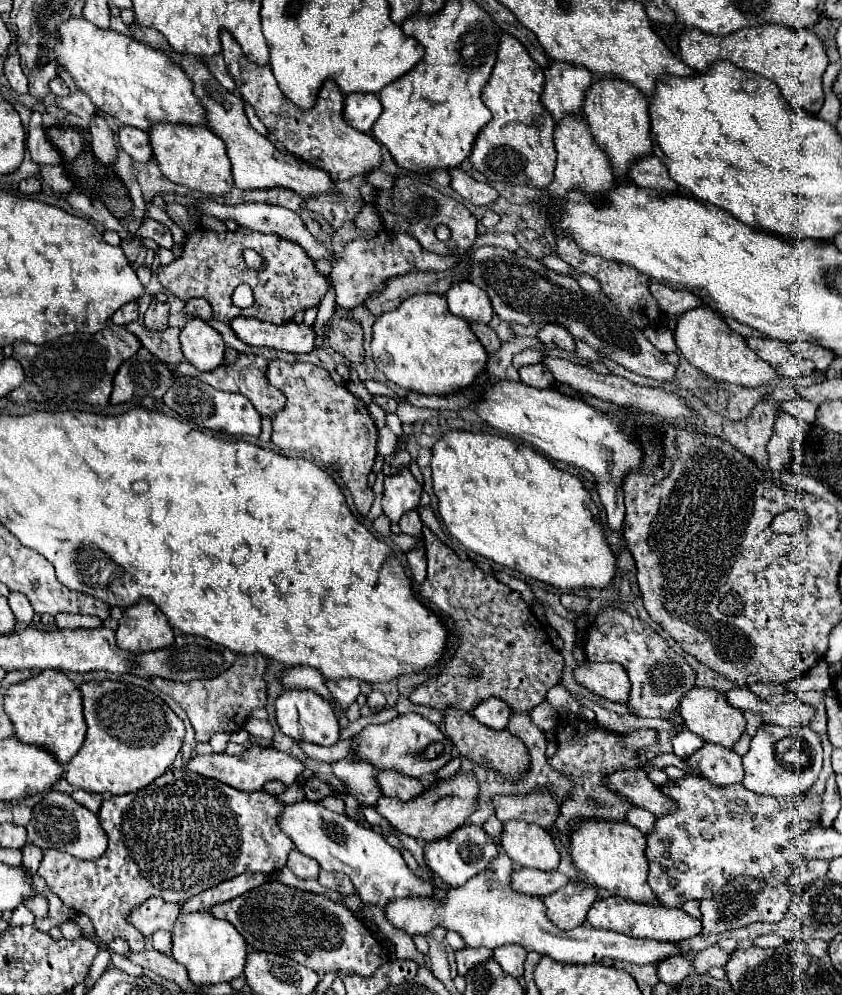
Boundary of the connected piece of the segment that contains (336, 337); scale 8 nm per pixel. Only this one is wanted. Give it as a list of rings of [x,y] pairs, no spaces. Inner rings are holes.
[[[336,317],[330,325],[330,344],[352,364],[364,360],[362,328],[353,319]]]

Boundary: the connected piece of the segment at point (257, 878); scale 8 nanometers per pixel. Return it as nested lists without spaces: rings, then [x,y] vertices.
[[[246,872],[242,876],[236,876],[234,880],[226,880],[206,892],[200,892],[198,896],[192,896],[190,900],[186,900],[182,904],[184,912],[194,912],[194,910],[210,910],[212,906],[224,904],[228,900],[234,900],[236,896],[242,896],[244,892],[258,888],[262,884],[268,882],[266,874],[258,874],[258,872]]]

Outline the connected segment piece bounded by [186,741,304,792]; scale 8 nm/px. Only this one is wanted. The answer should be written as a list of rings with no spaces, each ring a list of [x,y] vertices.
[[[249,741],[249,750],[246,754],[240,754],[240,756],[230,756],[230,754],[208,754],[208,756],[196,756],[196,758],[190,758],[190,762],[186,764],[186,768],[190,772],[196,772],[196,774],[202,774],[202,776],[208,776],[208,778],[214,778],[214,780],[220,780],[224,784],[230,784],[232,788],[242,788],[242,790],[260,790],[266,782],[270,780],[280,780],[284,782],[286,786],[290,786],[298,776],[300,772],[304,770],[304,764],[276,748],[266,748],[266,752],[260,752],[262,748],[259,746],[252,746]]]

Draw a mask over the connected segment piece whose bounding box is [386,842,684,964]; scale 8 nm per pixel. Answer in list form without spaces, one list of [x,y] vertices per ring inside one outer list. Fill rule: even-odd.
[[[498,842],[496,848],[498,856],[492,860],[496,862],[496,866],[490,864],[486,870],[476,874],[474,880],[468,880],[462,888],[450,888],[448,898],[444,902],[434,898],[392,900],[386,910],[388,922],[412,936],[428,934],[434,926],[444,926],[446,930],[460,932],[468,946],[486,946],[490,950],[504,944],[520,944],[526,950],[534,950],[544,956],[548,954],[550,958],[562,964],[596,964],[604,958],[624,960],[632,964],[648,964],[648,962],[660,962],[672,954],[684,954],[678,950],[676,944],[648,940],[648,938],[632,938],[612,930],[598,930],[586,926],[578,926],[568,932],[560,930],[548,920],[546,908],[540,898],[522,896],[508,886],[512,862]]]

